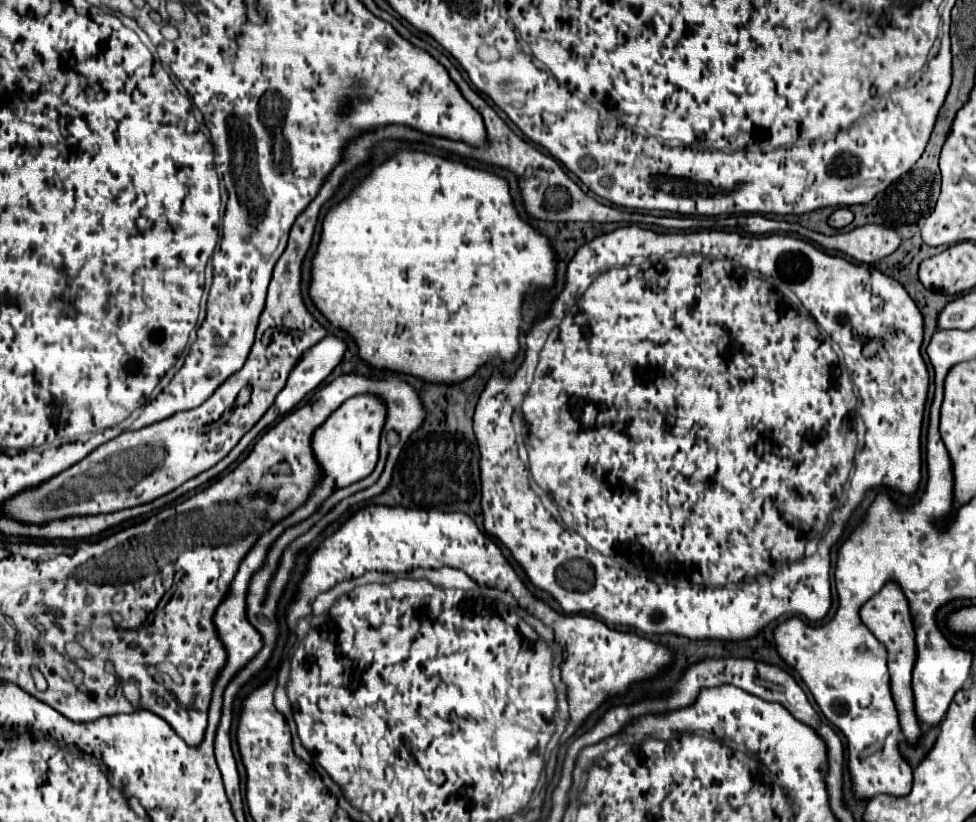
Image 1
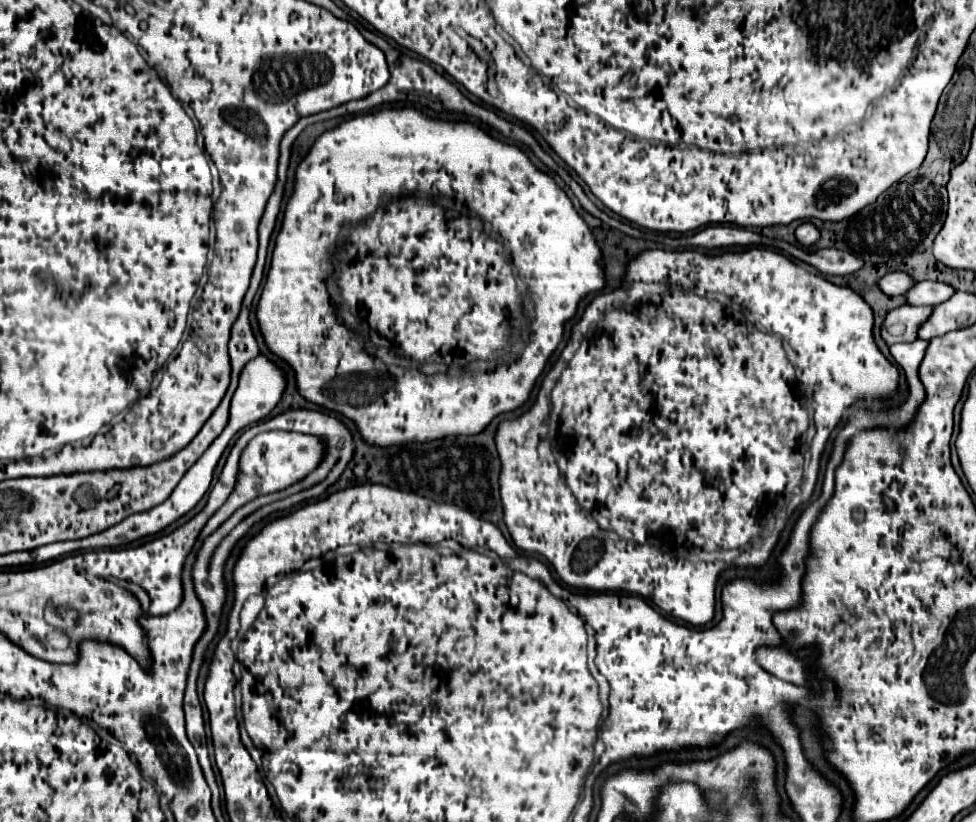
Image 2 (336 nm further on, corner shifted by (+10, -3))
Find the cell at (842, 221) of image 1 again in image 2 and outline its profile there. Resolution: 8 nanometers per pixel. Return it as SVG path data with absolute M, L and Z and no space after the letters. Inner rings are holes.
M805 222L805 224L801 224L801 226L795 230L795 238L797 238L797 242L799 242L801 246L811 246L811 244L817 242L819 230L817 230L813 224Z

